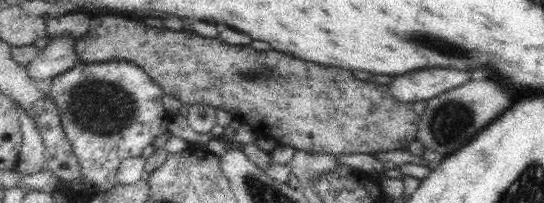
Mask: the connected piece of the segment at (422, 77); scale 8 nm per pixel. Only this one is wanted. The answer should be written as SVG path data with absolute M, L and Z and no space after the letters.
M423 69L397 77L391 83L391 95L401 102L430 100L440 93L462 86L471 80L469 71L459 69Z

